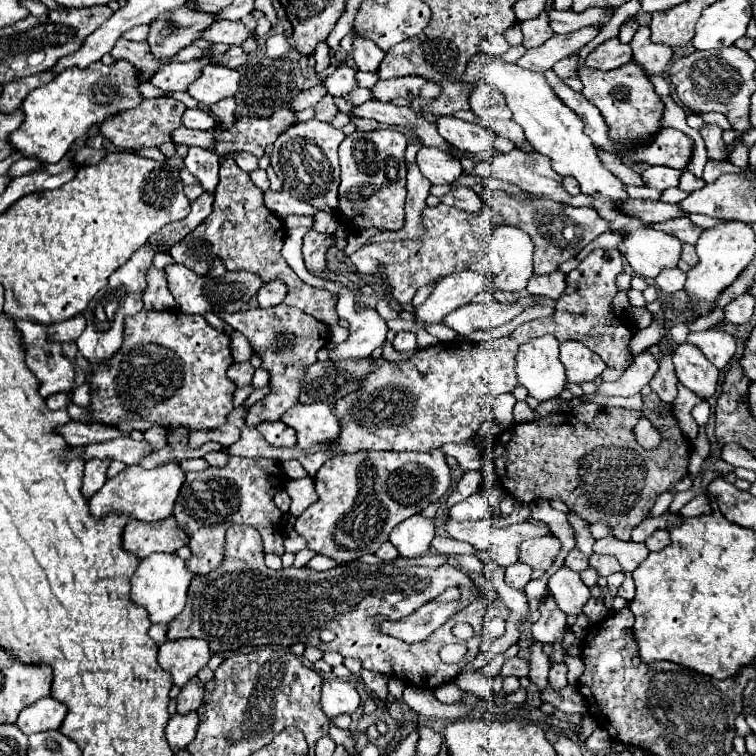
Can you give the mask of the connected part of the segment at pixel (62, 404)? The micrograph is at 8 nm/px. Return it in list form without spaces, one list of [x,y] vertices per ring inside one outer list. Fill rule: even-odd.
[[[67,392],[53,394],[53,396],[47,398],[47,406],[49,406],[51,410],[65,410],[65,408],[69,406],[69,402],[71,402],[71,396],[69,396]]]

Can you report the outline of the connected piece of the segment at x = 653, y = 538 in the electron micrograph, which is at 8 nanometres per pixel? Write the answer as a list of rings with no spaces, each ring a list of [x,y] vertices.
[[[655,530],[647,540],[645,540],[649,550],[663,550],[669,544],[669,532],[667,530]]]

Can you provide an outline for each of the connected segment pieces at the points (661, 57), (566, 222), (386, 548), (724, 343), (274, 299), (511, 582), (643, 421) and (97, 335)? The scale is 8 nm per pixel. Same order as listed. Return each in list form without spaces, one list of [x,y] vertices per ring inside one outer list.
[[[639,26],[631,40],[631,50],[633,58],[639,66],[645,68],[647,74],[663,74],[665,68],[669,66],[669,60],[673,56],[669,46],[657,46],[651,42],[651,30],[647,26]]]
[[[487,190],[481,198],[483,198],[483,208],[477,214],[459,212],[455,208],[445,206],[443,202],[437,206],[427,206],[423,210],[423,222],[427,232],[421,240],[417,242],[395,240],[383,244],[379,242],[367,244],[357,252],[353,252],[349,260],[357,272],[371,274],[371,276],[375,276],[375,266],[383,262],[387,266],[387,276],[393,286],[393,298],[397,298],[401,304],[411,304],[417,288],[427,286],[439,276],[467,270],[471,264],[475,264],[479,260],[479,236],[489,236],[499,224],[519,226],[533,238],[535,244],[533,274],[549,274],[557,270],[559,264],[563,264],[569,258],[575,258],[579,250],[583,250],[593,238],[609,230],[609,222],[605,222],[593,208],[587,206],[573,208],[537,196],[533,196],[529,204],[521,204],[513,196],[499,190]]]
[[[385,542],[377,552],[375,552],[375,556],[379,556],[379,558],[383,558],[385,562],[393,562],[399,554],[397,554],[397,548],[391,544],[391,542]]]
[[[709,328],[703,332],[691,332],[687,336],[689,344],[695,344],[719,370],[723,370],[735,356],[735,336],[717,328]]]
[[[271,282],[271,284],[265,284],[259,292],[257,292],[257,304],[261,308],[267,308],[267,306],[273,306],[273,304],[281,304],[283,298],[287,294],[287,286],[283,282]]]
[[[517,562],[513,566],[509,566],[505,570],[505,584],[507,586],[513,586],[517,590],[523,590],[527,586],[527,582],[531,580],[531,566],[523,564],[523,562]]]
[[[642,416],[639,418],[635,428],[633,428],[633,434],[637,438],[637,442],[645,448],[645,450],[657,450],[663,442],[663,436],[661,432],[653,426],[653,422]]]
[[[157,242],[157,244],[145,244],[141,248],[137,248],[131,258],[119,268],[115,270],[111,276],[109,276],[109,284],[105,286],[105,290],[101,290],[101,294],[97,294],[97,298],[93,298],[93,302],[89,302],[89,306],[85,308],[83,316],[87,320],[87,328],[85,332],[79,336],[77,340],[77,346],[79,346],[79,352],[93,364],[97,362],[105,362],[109,360],[119,348],[121,348],[121,342],[125,340],[125,316],[127,314],[137,314],[141,308],[143,308],[143,292],[147,288],[147,270],[151,268],[153,264],[153,258],[163,252],[163,244]]]

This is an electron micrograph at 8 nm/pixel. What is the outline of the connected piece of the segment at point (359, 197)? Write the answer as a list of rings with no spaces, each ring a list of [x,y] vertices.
[[[371,130],[353,132],[339,146],[341,160],[341,184],[339,184],[339,208],[345,218],[353,222],[359,230],[371,226],[383,230],[401,230],[403,226],[403,206],[407,198],[405,188],[405,148],[407,138],[399,130]]]

